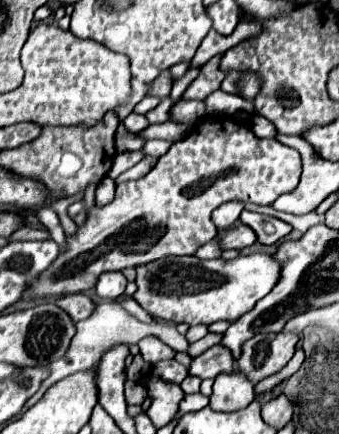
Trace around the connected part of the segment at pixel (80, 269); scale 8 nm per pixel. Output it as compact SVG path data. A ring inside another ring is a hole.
M208 115L180 141L172 143L168 153L164 153L156 167L138 181L120 183L112 203L104 207L94 207L88 215L86 225L78 227L74 237L68 237L68 249L60 253L58 261L38 277L34 287L28 289L28 297L44 295L68 295L86 291L96 285L100 273L122 271L126 267L136 267L150 263L166 255L194 255L198 247L214 239L210 213L226 201L242 201L256 205L270 205L276 197L293 191L299 183L302 169L300 153L276 139L260 139L252 133L246 123L238 123L232 117Z

